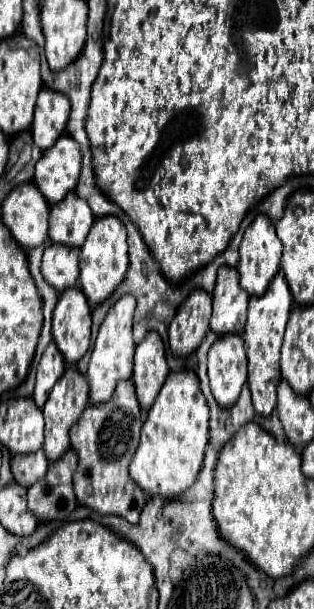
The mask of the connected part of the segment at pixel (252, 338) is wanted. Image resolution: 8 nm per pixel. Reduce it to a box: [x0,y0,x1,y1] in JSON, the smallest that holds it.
[245,271,291,415]

